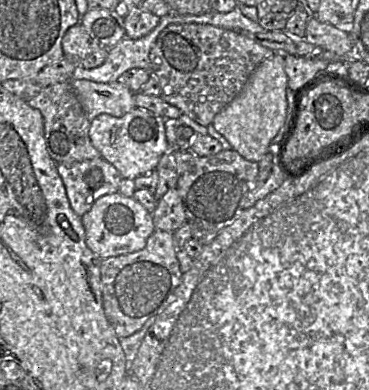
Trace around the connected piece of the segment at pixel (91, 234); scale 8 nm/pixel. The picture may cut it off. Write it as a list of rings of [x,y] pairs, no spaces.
[[[118,192],[98,198],[81,221],[87,246],[102,259],[143,249],[148,237],[155,231],[152,213],[133,197],[125,197]]]

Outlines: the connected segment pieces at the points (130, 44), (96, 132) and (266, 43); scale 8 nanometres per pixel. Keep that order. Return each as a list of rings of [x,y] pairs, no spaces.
[[[159,23],[150,33],[139,39],[123,38],[108,50],[107,58],[101,66],[85,69],[77,65],[71,81],[84,79],[98,83],[114,83],[130,69],[151,71],[149,54],[162,31]]]
[[[137,107],[121,117],[108,114],[96,116],[90,122],[89,138],[100,156],[112,164],[122,178],[132,180],[155,171],[160,158],[169,149],[165,134],[165,119]]]
[[[245,30],[236,32],[275,52],[285,52],[305,57],[316,57],[323,52],[323,49],[319,46],[311,44],[304,38],[288,33],[285,30],[264,31],[262,33],[251,33]]]

